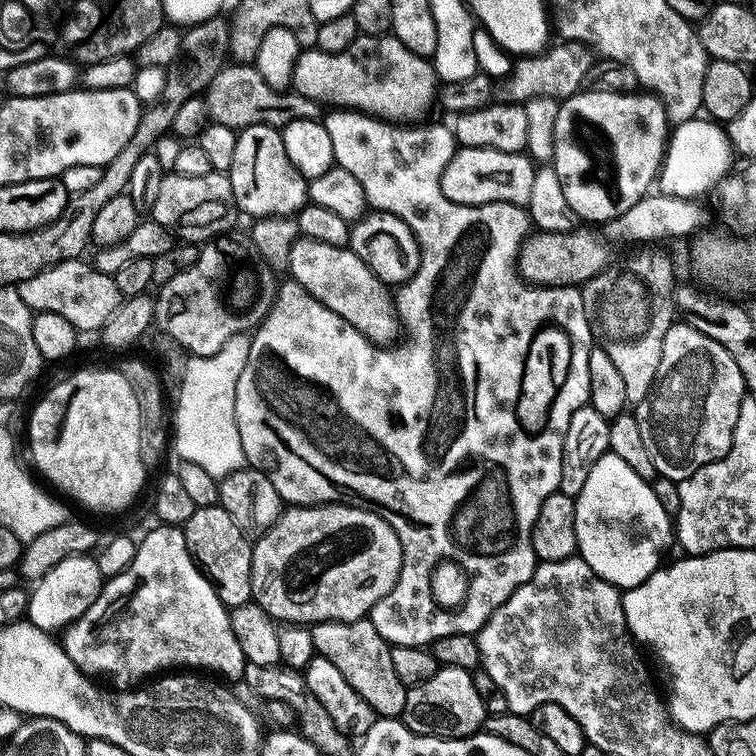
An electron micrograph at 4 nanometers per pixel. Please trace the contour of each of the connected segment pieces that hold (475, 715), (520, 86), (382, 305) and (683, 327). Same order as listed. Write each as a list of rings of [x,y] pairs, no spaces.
[[[440,666],[434,678],[426,678],[426,682],[408,688],[402,719],[407,728],[414,730],[414,734],[461,740],[464,736],[475,736],[483,729],[485,715],[486,700],[478,694],[472,681],[472,672]]]
[[[561,41],[556,44],[552,48],[550,46],[544,53],[519,57],[517,59],[519,61],[512,68],[510,79],[500,82],[498,80],[493,85],[493,99],[499,104],[524,104],[533,97],[565,100],[575,96],[595,65],[593,49],[576,41]]]
[[[297,238],[290,250],[288,272],[291,279],[301,284],[318,302],[322,302],[322,306],[334,310],[338,318],[346,318],[346,322],[350,322],[350,326],[364,336],[384,336],[388,328],[398,324],[394,315],[394,296],[389,285],[378,279],[368,269],[366,262],[352,252],[351,247],[339,248],[326,242]]]
[[[674,322],[670,330],[666,330],[658,374],[648,391],[648,397],[634,408],[638,430],[642,430],[642,442],[646,442],[650,462],[654,462],[659,475],[677,482],[685,480],[694,474],[694,470],[710,462],[718,462],[728,453],[734,438],[734,426],[738,422],[738,410],[746,395],[744,375],[736,359],[719,342],[702,334],[691,323],[680,323]]]

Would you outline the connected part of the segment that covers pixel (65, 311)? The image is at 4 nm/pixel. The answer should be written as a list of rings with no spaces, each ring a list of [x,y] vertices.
[[[83,259],[64,260],[53,264],[43,272],[34,274],[34,278],[21,280],[18,291],[22,302],[26,302],[33,313],[53,312],[62,314],[66,322],[70,322],[81,333],[92,332],[103,328],[104,323],[114,314],[114,310],[122,302],[116,277],[99,272],[91,263],[83,264]]]

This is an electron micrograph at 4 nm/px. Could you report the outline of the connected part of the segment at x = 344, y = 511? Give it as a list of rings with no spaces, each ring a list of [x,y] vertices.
[[[317,504],[315,506],[288,506],[281,511],[280,516],[267,532],[263,533],[252,545],[252,600],[266,614],[270,614],[272,619],[283,622],[285,625],[298,624],[301,626],[311,626],[321,624],[327,620],[362,620],[371,613],[373,606],[398,582],[400,572],[404,568],[404,555],[398,534],[394,534],[390,524],[387,524],[378,514],[367,512],[361,508],[352,508],[349,504]]]

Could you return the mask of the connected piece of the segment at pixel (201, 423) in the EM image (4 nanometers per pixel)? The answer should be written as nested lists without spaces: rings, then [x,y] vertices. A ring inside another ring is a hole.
[[[241,334],[230,338],[222,350],[214,354],[192,356],[189,364],[187,361],[183,365],[179,377],[180,397],[176,400],[174,452],[176,448],[180,460],[194,462],[194,466],[202,466],[206,474],[217,478],[243,468],[246,464],[236,421],[236,387],[246,366],[251,345],[251,335]]]

